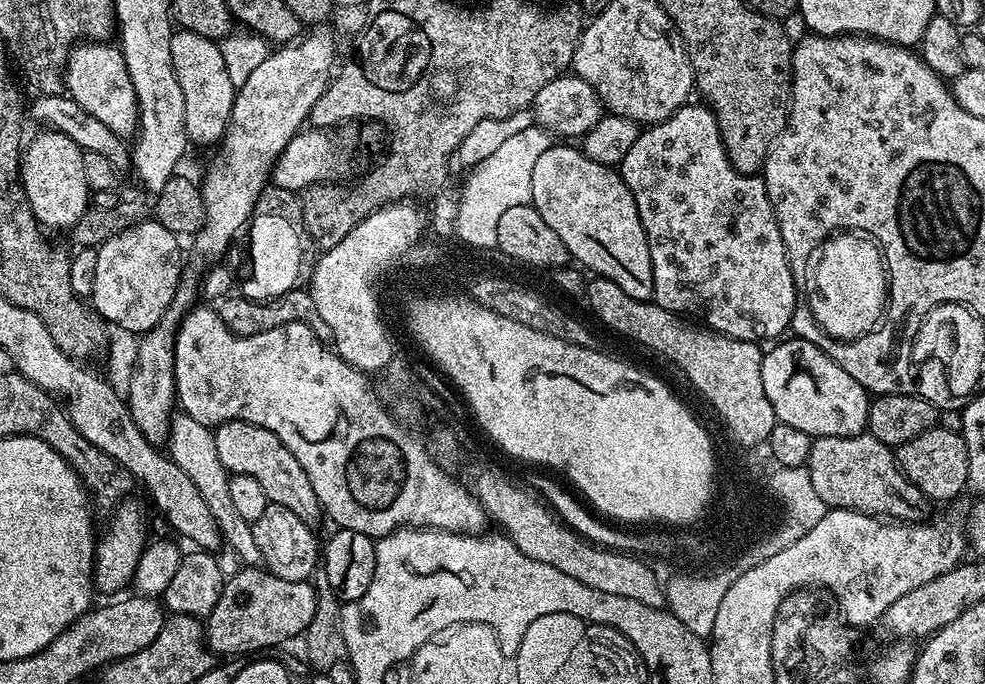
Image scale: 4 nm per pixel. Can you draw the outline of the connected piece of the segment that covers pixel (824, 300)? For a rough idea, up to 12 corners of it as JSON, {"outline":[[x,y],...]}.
{"outline":[[824,242],[808,305],[836,340],[863,339],[887,305],[879,248]]}

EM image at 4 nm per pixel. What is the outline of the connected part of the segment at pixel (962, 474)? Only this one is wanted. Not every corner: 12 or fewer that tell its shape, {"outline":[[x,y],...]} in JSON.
{"outline":[[937,426],[894,452],[929,501],[968,488],[968,451],[955,427]]}

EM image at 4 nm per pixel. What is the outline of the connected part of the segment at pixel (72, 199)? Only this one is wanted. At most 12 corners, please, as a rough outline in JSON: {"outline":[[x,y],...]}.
{"outline":[[40,130],[20,184],[41,229],[72,230],[90,207],[83,148]]}

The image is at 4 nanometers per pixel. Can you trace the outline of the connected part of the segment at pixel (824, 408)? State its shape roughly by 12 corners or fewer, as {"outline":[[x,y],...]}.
{"outline":[[805,340],[764,353],[779,423],[858,436],[870,394]]}

